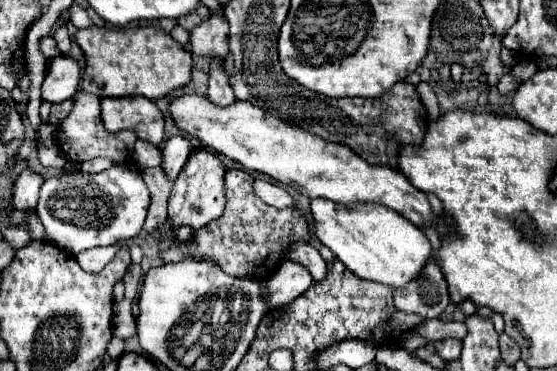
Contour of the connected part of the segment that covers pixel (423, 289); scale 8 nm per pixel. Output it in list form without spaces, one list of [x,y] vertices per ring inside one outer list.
[[[434,258],[428,260],[416,280],[404,288],[396,288],[394,304],[398,310],[420,314],[424,319],[440,318],[444,314],[450,304],[450,294]]]

